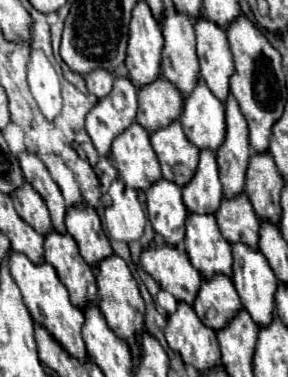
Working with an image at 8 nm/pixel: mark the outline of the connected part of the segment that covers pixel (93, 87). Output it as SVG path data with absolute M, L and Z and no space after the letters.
M95 69L93 73L89 73L89 77L85 77L85 83L87 83L89 93L93 93L95 97L101 99L111 91L113 75L105 73L105 69Z

